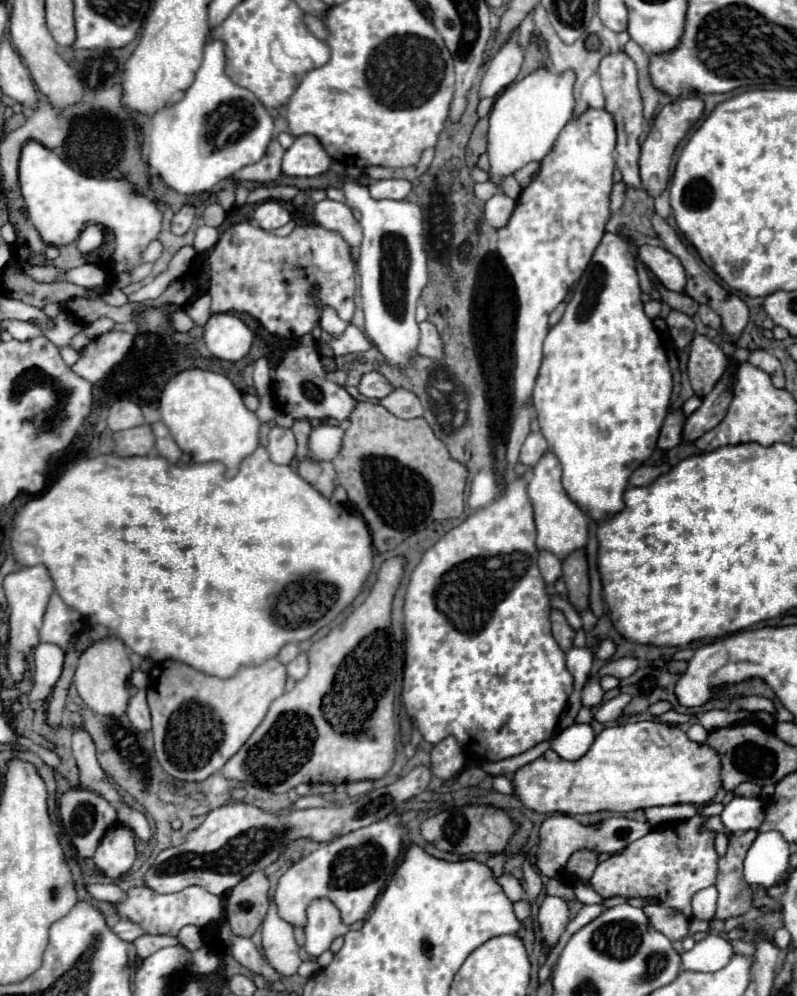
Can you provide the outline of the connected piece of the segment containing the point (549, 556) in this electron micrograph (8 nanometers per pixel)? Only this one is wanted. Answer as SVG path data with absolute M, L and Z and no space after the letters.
M541 551L539 553L539 569L541 569L541 575L543 575L547 585L553 585L563 573L561 571L561 561L549 551Z

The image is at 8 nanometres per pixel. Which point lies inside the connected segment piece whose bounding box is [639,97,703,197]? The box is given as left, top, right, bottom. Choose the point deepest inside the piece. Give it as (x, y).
(673, 121)

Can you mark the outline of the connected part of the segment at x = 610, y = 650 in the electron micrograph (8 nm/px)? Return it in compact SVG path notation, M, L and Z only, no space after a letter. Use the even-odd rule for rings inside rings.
M603 639L599 643L599 649L595 651L595 657L601 661L609 661L613 657L613 653L615 653L615 643L611 639Z

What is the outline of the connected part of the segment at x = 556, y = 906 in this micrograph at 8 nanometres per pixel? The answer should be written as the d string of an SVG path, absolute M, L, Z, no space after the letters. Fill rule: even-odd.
M547 895L545 901L539 907L539 927L543 933L543 941L547 945L555 945L561 933L565 931L565 925L569 923L569 907L561 897L551 897Z

